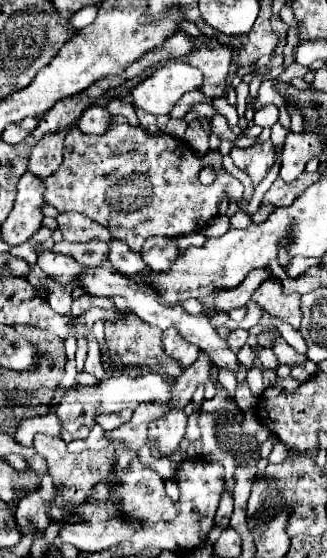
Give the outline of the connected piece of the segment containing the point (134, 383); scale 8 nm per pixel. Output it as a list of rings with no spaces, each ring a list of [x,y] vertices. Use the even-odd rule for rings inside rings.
[[[121,374],[121,376],[115,376],[115,378],[99,382],[97,386],[73,386],[61,396],[59,402],[49,404],[49,410],[57,414],[57,418],[61,420],[63,430],[73,434],[75,430],[79,430],[79,426],[93,428],[95,426],[95,418],[99,414],[121,412],[125,408],[135,410],[141,402],[167,402],[171,388],[173,386],[169,382],[165,382],[159,374],[141,374],[141,376]]]

